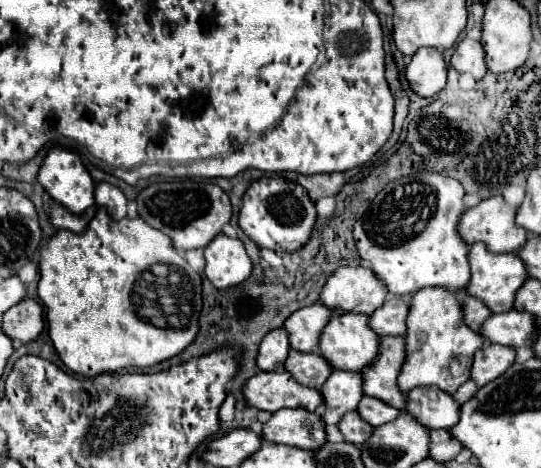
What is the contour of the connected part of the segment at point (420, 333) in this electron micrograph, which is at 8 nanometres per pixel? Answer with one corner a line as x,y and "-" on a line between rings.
427,287
423,291
417,291
411,297
409,315
405,323
405,361
397,377
399,391
407,393
417,385
433,385
453,395
457,387
469,379
473,355
483,345
483,337
463,323
459,299
455,297
455,293
449,293
439,287

